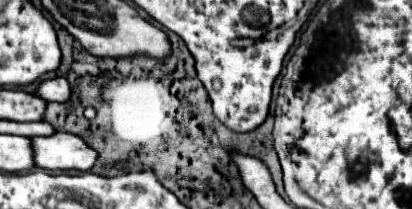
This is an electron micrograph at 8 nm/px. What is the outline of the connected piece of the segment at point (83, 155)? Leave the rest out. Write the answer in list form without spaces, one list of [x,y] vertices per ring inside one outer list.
[[[57,132],[47,138],[33,138],[35,164],[45,170],[79,170],[87,172],[99,154],[77,134]]]

